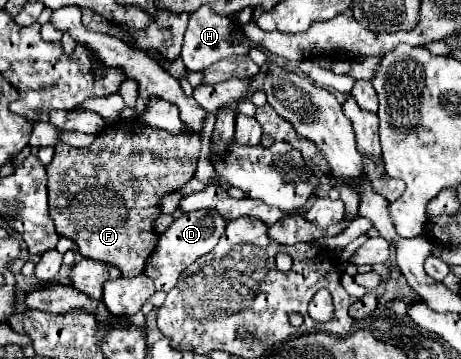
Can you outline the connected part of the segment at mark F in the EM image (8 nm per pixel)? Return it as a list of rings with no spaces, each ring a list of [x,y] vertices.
[[[120,120],[120,124],[106,126],[102,136],[98,136],[90,148],[74,148],[59,143],[52,161],[46,166],[50,218],[54,220],[58,234],[64,234],[76,242],[82,256],[110,262],[118,266],[126,278],[142,274],[146,258],[158,242],[152,226],[160,214],[160,198],[168,192],[176,192],[194,176],[198,156],[200,138],[196,134],[182,134],[176,138],[164,130],[148,128],[138,120]]]

